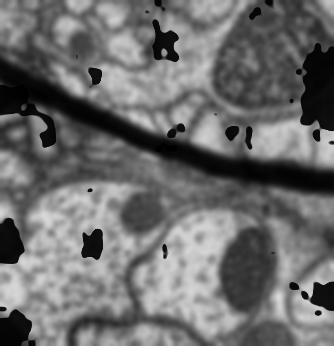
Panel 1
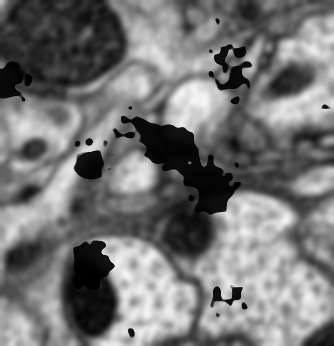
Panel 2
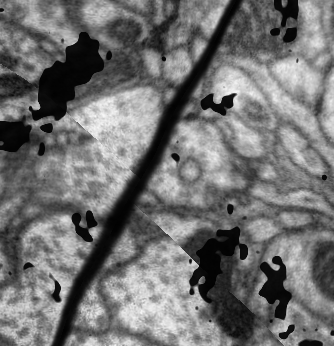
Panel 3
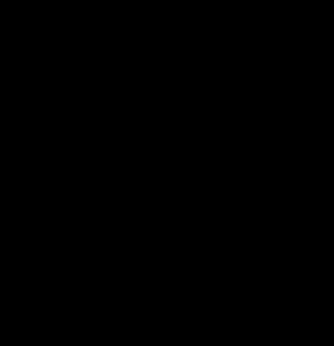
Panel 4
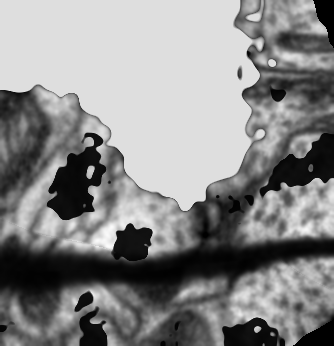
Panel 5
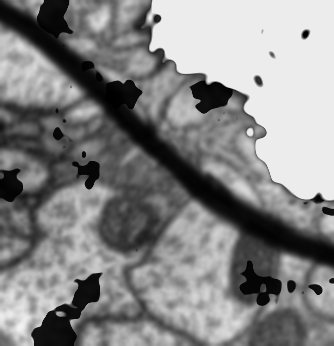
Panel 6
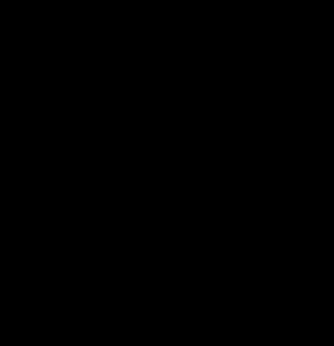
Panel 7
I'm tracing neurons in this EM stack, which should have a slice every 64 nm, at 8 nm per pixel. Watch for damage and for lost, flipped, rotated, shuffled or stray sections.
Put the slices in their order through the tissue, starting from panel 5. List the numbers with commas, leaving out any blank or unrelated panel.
5, 3, 1, 2, 6

